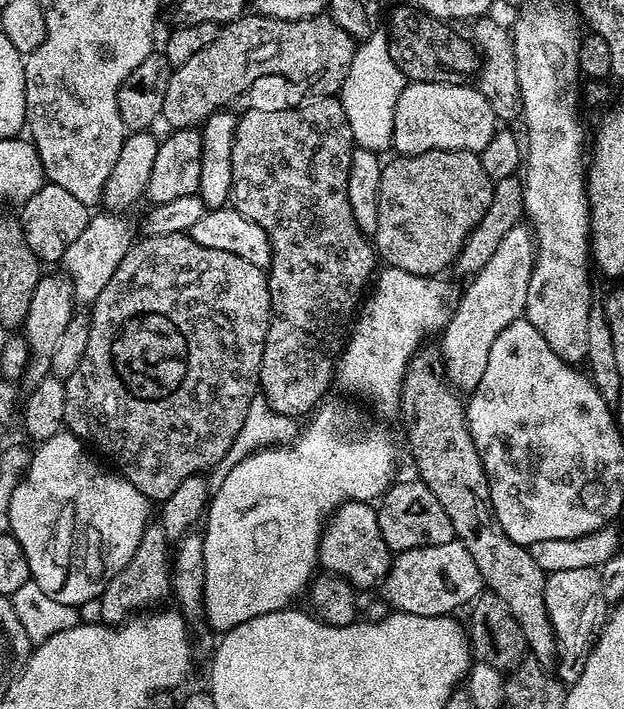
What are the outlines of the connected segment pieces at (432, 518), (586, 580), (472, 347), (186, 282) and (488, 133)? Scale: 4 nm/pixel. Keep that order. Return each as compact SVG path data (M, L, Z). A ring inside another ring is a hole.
M419 478L411 479L397 479L388 491L379 497L376 508L378 530L382 532L386 546L393 553L405 552L422 546L438 546L456 539L454 526L450 526L450 518L447 516L446 510L442 510L438 498L434 498L434 494L430 494L428 487Z
M588 568L547 573L544 581L544 601L552 628L556 632L554 660L555 663L560 663L558 676L565 685L570 686L580 676L584 668L584 659L592 651L606 619L606 601L599 571Z
M519 222L506 231L506 236L498 243L497 250L480 272L467 281L468 289L459 297L438 343L442 372L453 389L471 390L478 386L478 382L482 382L482 374L486 374L486 358L494 338L510 322L524 316L526 290L530 286L530 274L535 261L536 242L531 227Z
M174 233L161 236L147 236L137 239L132 249L122 258L114 278L106 282L106 290L90 306L90 342L86 342L86 354L82 354L82 363L78 370L64 381L66 390L66 414L64 428L73 432L85 445L97 448L104 456L116 463L115 471L125 476L149 501L163 502L178 490L178 485L186 478L203 473L204 468L212 468L221 463L234 445L243 423L247 420L251 400L258 394L260 387L260 367L264 343L268 333L268 323L272 320L272 299L268 289L265 269L238 258L238 254L226 254L226 250L210 250L198 246L190 234Z
M434 82L405 83L402 94L398 98L398 106L394 106L394 130L392 131L393 149L401 156L413 156L430 150L462 150L479 154L498 131L498 117L492 103L482 95L479 87L467 88L467 83L435 84Z

